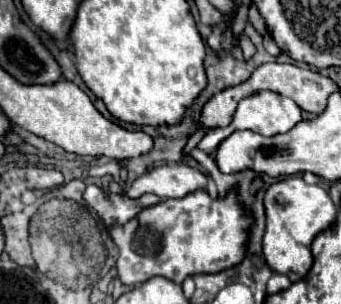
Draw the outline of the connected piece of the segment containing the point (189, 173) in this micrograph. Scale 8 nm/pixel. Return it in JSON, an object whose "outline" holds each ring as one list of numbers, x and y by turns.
{"outline":[[175,163,175,165,159,165,143,173,133,181,127,195,141,197,143,193,153,193,159,195,161,199,169,197,179,199,191,191,205,187,207,187,207,177,199,169,193,169,185,163]]}

